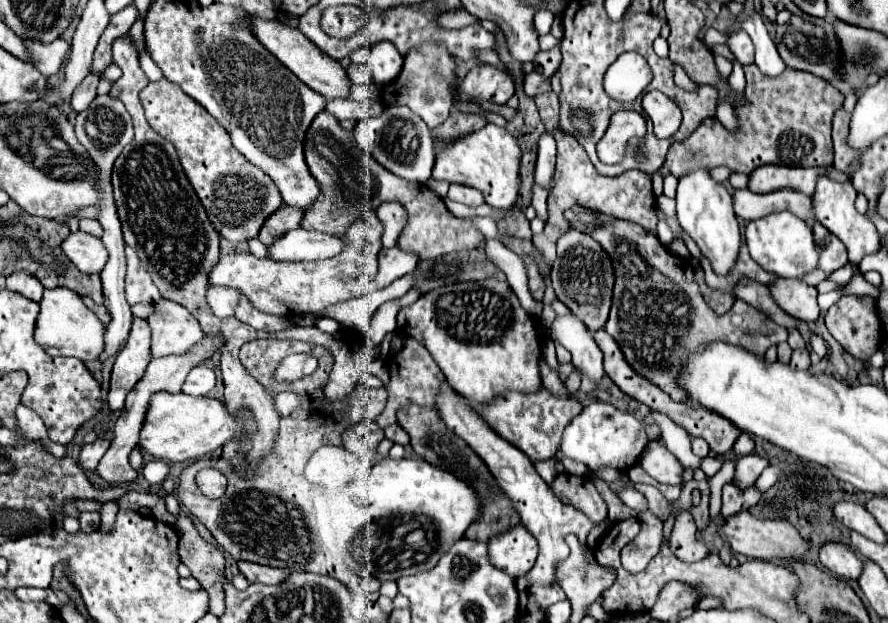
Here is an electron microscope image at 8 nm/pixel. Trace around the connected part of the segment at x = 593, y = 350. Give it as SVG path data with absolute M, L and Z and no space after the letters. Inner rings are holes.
M574 312L566 316L558 316L550 326L550 336L558 340L572 354L572 364L578 370L588 374L588 378L592 378L594 382L602 380L604 376L602 352L594 342L590 330Z

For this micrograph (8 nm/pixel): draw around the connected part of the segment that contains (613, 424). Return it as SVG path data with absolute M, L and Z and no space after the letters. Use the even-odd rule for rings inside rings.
M592 402L564 428L560 450L568 458L578 460L592 470L600 466L628 470L634 466L636 458L640 456L640 450L644 450L646 444L648 444L648 436L642 424L632 414L620 412L618 408L604 402Z

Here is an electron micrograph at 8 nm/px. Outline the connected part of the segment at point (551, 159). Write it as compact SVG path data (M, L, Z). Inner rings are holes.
M544 130L538 140L538 158L536 158L536 182L546 190L552 190L552 170L556 164L556 140L552 132Z

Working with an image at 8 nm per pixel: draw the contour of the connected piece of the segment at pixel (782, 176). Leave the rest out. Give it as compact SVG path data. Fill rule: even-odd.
M760 166L750 174L748 188L756 194L768 194L784 188L798 190L806 196L814 194L814 184L818 174L830 174L836 180L848 180L846 172L836 168L790 168L790 166Z

